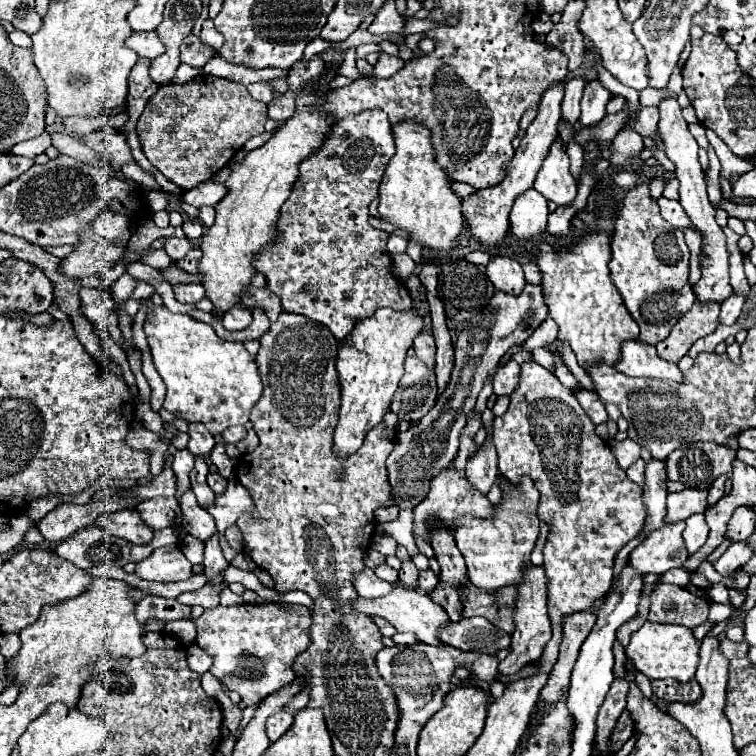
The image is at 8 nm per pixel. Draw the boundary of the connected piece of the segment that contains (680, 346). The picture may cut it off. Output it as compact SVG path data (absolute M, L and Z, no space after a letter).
M696 301L694 309L690 309L678 321L670 337L658 343L656 347L658 355L666 361L678 363L698 339L710 335L718 327L718 313L720 313L718 303L710 303L710 307L702 307L702 303Z

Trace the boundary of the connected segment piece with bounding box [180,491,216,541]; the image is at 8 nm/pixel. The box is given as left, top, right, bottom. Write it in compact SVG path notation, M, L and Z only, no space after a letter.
M192 491L184 493L182 501L180 501L180 507L182 507L182 525L184 529L190 535L194 535L196 539L200 541L206 541L208 535L214 535L216 531L216 525L214 525L214 519L208 511L204 511Z

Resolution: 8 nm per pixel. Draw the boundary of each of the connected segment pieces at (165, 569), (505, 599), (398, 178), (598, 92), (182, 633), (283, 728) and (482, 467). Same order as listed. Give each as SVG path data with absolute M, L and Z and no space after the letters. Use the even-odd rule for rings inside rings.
M160 547L148 559L140 561L136 567L136 575L146 581L172 583L184 581L192 575L192 565L180 551L180 547Z
M466 583L466 587L462 587L460 591L462 617L482 615L502 631L512 633L514 599L516 599L514 585L502 587L502 591L478 591L478 587L474 587L472 583Z
M406 119L392 125L392 135L396 153L388 161L380 183L380 215L384 221L406 229L412 241L420 241L438 251L452 249L464 225L462 199L452 191L448 173L436 163L430 129Z
M592 81L586 85L584 97L582 97L582 113L578 119L580 127L594 127L598 125L606 115L606 105L610 101L610 93L602 87L600 81Z
M190 619L170 621L170 623L166 623L166 629L164 631L168 635L178 637L182 643L192 643L196 639L196 627L194 627L194 621L190 621Z
M286 711L274 713L274 715L266 721L266 735L268 735L270 743L278 741L278 739L290 729L292 723L294 723L294 715L290 715L290 713L286 713Z
M486 441L468 457L466 463L466 475L474 487L478 487L482 493L488 493L490 487L496 481L498 475L498 457L496 447L492 441Z

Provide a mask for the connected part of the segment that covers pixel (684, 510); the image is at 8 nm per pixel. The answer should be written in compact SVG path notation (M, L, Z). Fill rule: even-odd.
M684 489L680 493L670 493L666 523L684 521L694 513L704 513L706 507L708 507L708 491Z

